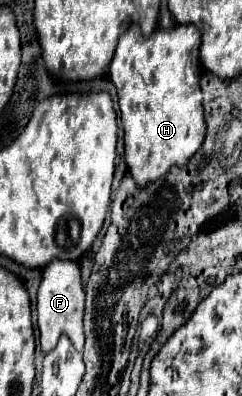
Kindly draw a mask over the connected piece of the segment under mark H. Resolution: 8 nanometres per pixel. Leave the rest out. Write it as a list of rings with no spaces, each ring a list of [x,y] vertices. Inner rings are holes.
[[[131,25],[129,31],[125,31],[121,37],[119,37],[119,45],[117,45],[117,51],[115,51],[115,57],[111,61],[111,67],[109,67],[109,79],[115,83],[117,87],[117,95],[119,95],[119,107],[121,107],[121,121],[123,121],[123,129],[125,129],[125,163],[127,163],[127,169],[131,173],[131,177],[135,179],[135,183],[139,187],[145,187],[149,185],[151,181],[157,181],[159,177],[163,177],[171,167],[185,167],[189,163],[189,159],[197,153],[197,149],[201,147],[203,139],[205,139],[205,119],[203,119],[203,95],[201,95],[201,89],[199,87],[189,87],[187,81],[185,81],[185,67],[187,67],[187,61],[191,57],[191,53],[199,47],[199,31],[193,27],[193,25],[177,25],[175,29],[157,29],[151,37],[143,37],[139,33],[139,25]]]

